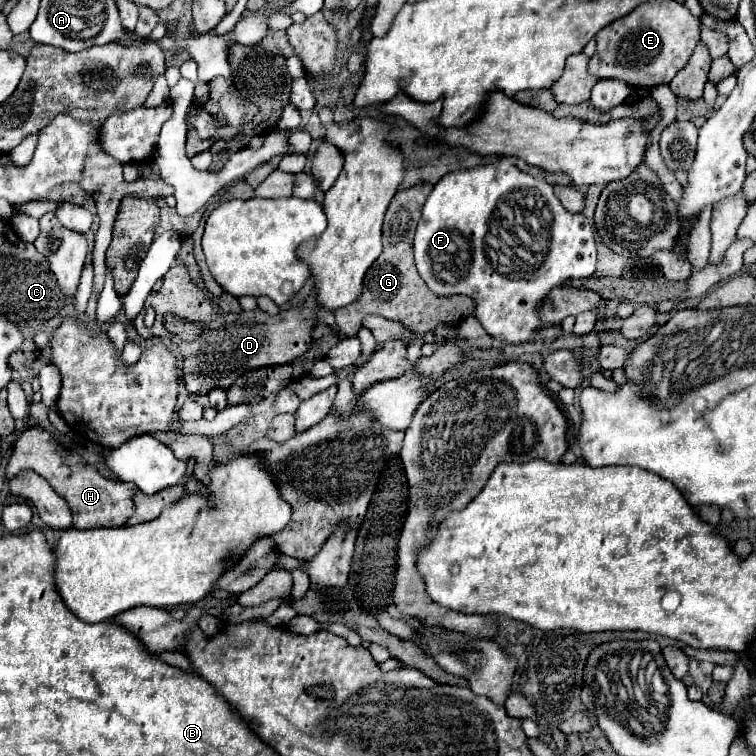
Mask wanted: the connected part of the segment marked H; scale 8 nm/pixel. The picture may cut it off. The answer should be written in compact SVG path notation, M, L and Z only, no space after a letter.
M33 426L27 428L19 440L15 442L13 456L7 464L7 480L15 478L23 470L33 470L39 476L43 476L49 486L65 498L73 512L73 528L117 528L125 526L131 514L135 512L133 506L133 494L135 484L127 482L115 482L109 478L103 478L95 466L85 464L83 458L77 452L71 452L67 446L63 446L59 440L55 440L47 430Z

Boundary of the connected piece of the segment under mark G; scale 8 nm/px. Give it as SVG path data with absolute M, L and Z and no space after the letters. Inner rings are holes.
M417 184L409 190L397 192L387 208L385 222L383 222L383 254L373 262L373 266L367 270L363 280L363 292L357 302L339 308L335 312L335 320L339 326L339 332L343 336L357 336L361 322L367 314L377 314L389 320L397 320L409 330L417 332L419 336L425 336L427 332L433 332L439 324L459 324L467 316L473 314L475 304L467 296L449 296L441 298L431 294L427 284L417 274L415 262L413 262L413 234L415 226L421 218L421 208L433 190L431 184Z

